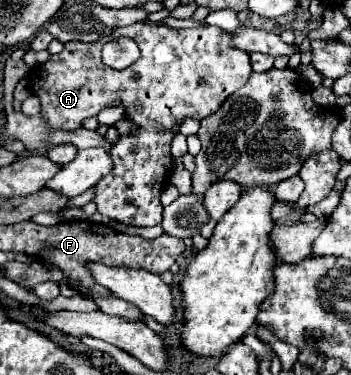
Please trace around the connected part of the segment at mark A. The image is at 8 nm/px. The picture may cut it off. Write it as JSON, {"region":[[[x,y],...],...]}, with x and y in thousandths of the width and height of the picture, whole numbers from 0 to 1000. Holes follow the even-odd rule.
{"region":[[[405,56],[405,61],[330,77],[319,93],[274,115],[199,109],[182,120],[177,141],[148,147],[131,168],[85,189],[80,216],[91,227],[91,248],[114,264],[114,280],[120,280],[114,307],[137,344],[188,344],[188,349],[222,344],[234,339],[239,317],[279,307],[291,285],[325,280],[325,275],[353,280],[365,317],[376,317],[399,339],[393,355],[342,365],[313,403],[325,424],[325,451],[319,461],[308,461],[308,472],[296,472],[296,483],[285,483],[285,493],[268,493],[274,504],[268,541],[279,547],[279,568],[302,573],[319,589],[359,595],[359,600],[399,600],[399,605],[433,605],[462,589],[456,515],[490,461],[484,381],[490,381],[496,355],[507,355],[507,328],[524,312],[581,317],[593,301],[610,301],[650,253],[678,243],[707,216],[718,195],[707,136],[672,131],[655,115],[661,115],[661,88],[627,72],[587,67],[587,72],[547,72],[547,77],[490,77],[467,61]],[[342,93],[382,104],[405,147],[370,179],[330,189],[291,168],[285,131],[291,131],[291,115],[302,115],[308,104],[330,104]]]}

